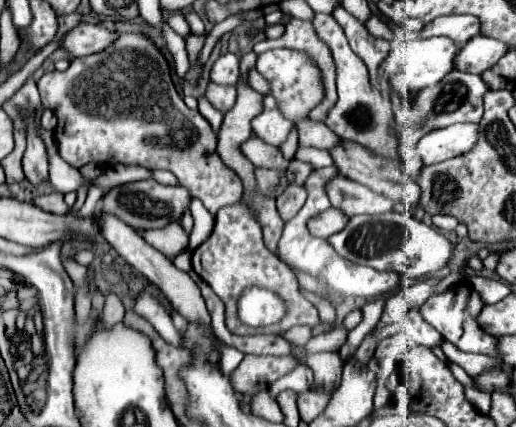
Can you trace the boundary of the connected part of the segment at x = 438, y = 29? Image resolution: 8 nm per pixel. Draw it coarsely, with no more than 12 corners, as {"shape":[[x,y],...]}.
{"shape":[[438,16],[422,38],[448,36],[464,46],[480,34],[480,18]]}

